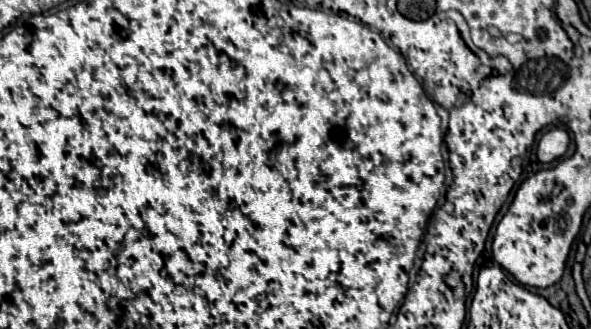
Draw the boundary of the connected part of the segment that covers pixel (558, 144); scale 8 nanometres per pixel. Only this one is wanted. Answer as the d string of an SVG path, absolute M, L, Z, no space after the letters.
M556 128L556 130L546 132L540 138L536 154L538 154L540 162L554 162L554 160L564 156L566 148L568 148L568 134L566 134L566 130Z

